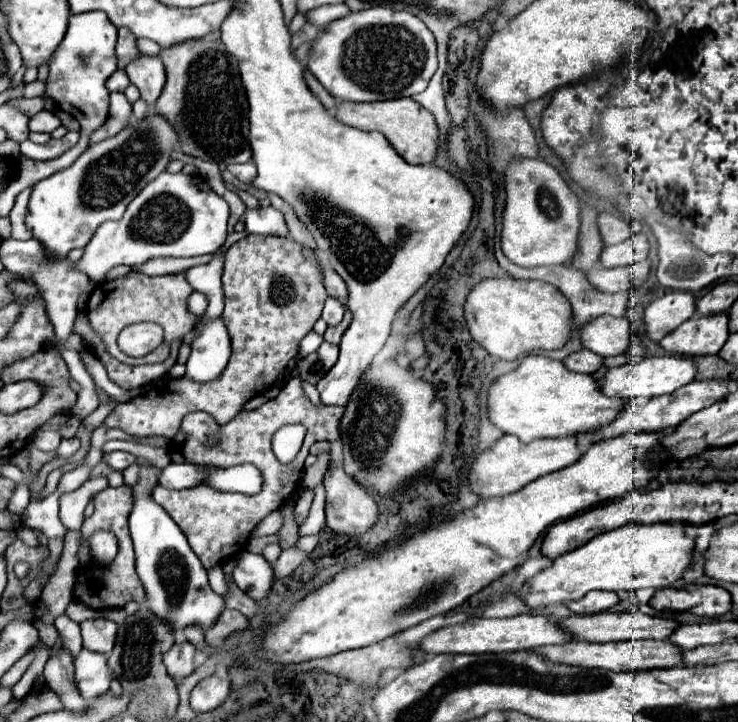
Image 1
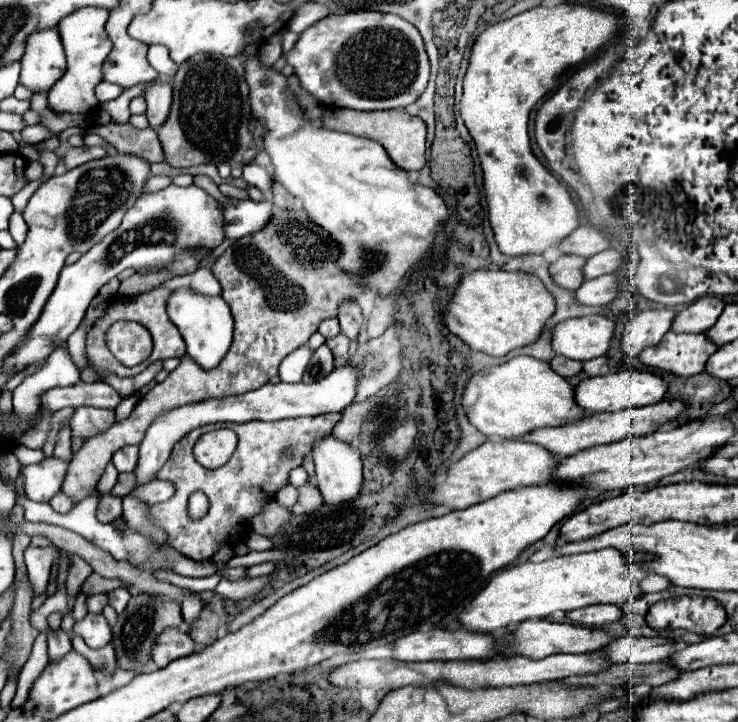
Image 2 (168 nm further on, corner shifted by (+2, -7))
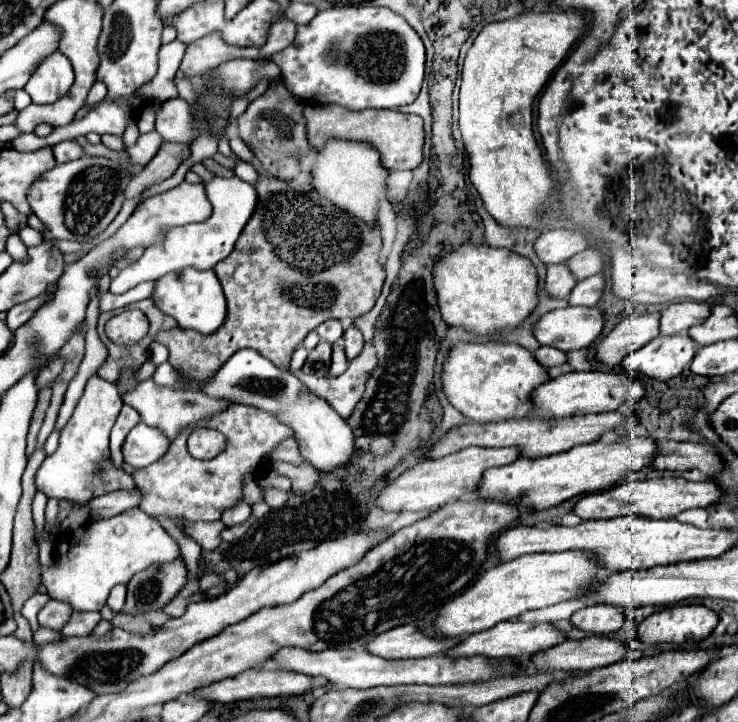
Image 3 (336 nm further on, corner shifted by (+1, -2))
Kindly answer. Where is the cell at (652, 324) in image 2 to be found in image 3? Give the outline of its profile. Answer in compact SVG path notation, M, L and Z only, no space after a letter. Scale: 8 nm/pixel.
M645 313L627 317L615 325L615 329L599 343L597 357L605 365L621 363L629 353L637 351L659 335L661 313Z

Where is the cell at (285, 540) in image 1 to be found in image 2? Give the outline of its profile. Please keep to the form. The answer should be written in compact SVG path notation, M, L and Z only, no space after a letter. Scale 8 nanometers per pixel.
M272 500L262 508L260 514L252 516L250 526L254 532L258 532L262 536L274 536L286 524L288 516L290 516L290 510L280 506L276 500Z

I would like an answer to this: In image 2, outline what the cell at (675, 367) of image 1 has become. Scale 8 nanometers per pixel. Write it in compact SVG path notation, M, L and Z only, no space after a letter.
M624 370L616 374L604 374L604 376L594 376L582 380L574 388L574 400L580 404L580 408L588 412L616 412L616 410L626 410L626 408L640 408L648 404L656 404L664 398L668 392L668 384L658 378L652 372L644 370Z

